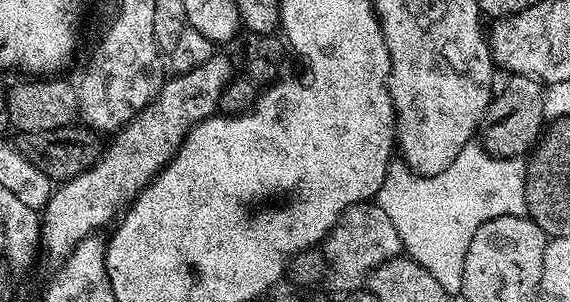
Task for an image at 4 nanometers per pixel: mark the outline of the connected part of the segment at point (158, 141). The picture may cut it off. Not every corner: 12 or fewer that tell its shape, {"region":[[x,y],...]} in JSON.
{"region":[[222,55],[168,76],[41,211],[56,259],[114,218],[216,112]]}

